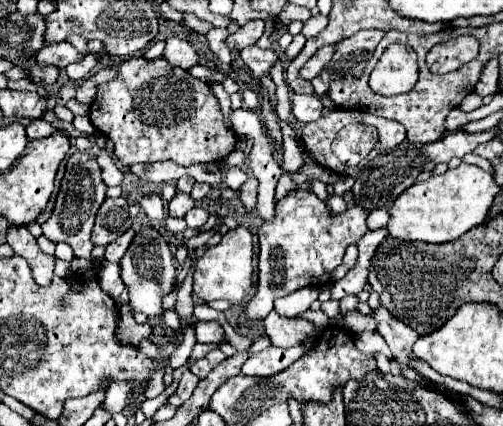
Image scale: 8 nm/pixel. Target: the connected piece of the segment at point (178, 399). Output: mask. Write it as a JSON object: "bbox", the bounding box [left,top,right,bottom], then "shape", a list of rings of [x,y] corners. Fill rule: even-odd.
{"bbox":[168,370,198,406],"shape":[[[186,370],[186,372],[182,374],[182,378],[180,378],[180,384],[178,384],[176,392],[170,396],[168,402],[170,402],[172,406],[182,406],[182,404],[192,396],[196,384],[198,384],[198,378],[196,378],[190,370]]]}

